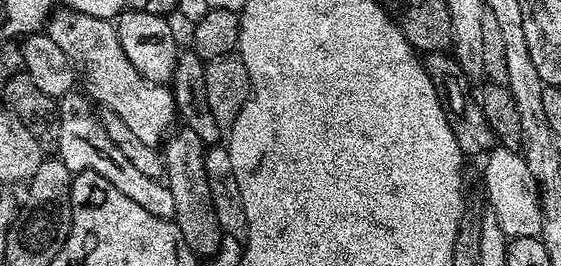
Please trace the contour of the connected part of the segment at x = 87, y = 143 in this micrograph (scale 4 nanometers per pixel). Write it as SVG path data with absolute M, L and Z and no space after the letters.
M74 89L59 99L57 104L57 116L59 117L59 141L56 154L67 165L71 172L94 171L99 177L107 177L123 197L131 197L135 205L143 205L147 213L151 213L160 219L173 219L175 213L175 201L171 197L171 189L162 180L152 179L139 173L131 161L127 161L125 154L115 146L115 141L107 137L103 129L98 112L88 95Z

